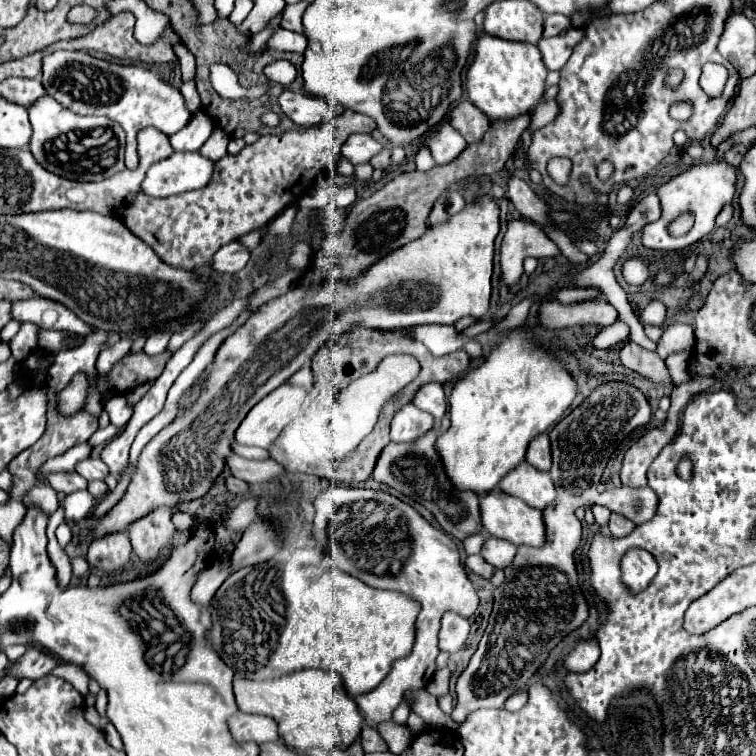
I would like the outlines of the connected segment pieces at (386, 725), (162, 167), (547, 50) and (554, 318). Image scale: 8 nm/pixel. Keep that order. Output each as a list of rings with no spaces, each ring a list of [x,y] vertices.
[[[383,722],[377,724],[375,730],[381,734],[381,738],[387,742],[389,750],[393,754],[399,754],[401,748],[407,748],[411,744],[411,740],[415,738],[415,734],[407,728],[407,726],[399,726],[395,722]]]
[[[175,152],[147,170],[145,180],[141,182],[141,192],[153,198],[181,194],[207,184],[211,172],[213,162],[197,152]]]
[[[571,28],[571,30],[567,30],[567,34],[559,34],[559,36],[539,40],[537,48],[539,48],[541,56],[543,56],[545,68],[547,70],[561,70],[565,66],[565,62],[569,60],[573,46],[581,38],[583,38],[583,30]]]
[[[591,298],[575,304],[543,302],[539,320],[547,328],[565,326],[609,326],[618,319],[618,312],[606,300]]]

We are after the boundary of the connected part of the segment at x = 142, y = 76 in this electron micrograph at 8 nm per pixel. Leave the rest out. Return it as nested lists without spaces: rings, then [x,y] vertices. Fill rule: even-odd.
[[[55,50],[55,52],[51,52],[43,58],[39,80],[43,80],[43,86],[47,88],[47,94],[51,98],[55,98],[59,104],[63,104],[65,108],[69,108],[71,112],[75,112],[75,114],[93,114],[93,116],[105,114],[107,118],[121,124],[125,134],[127,134],[125,166],[129,170],[137,168],[137,142],[135,142],[135,136],[141,128],[153,126],[153,128],[159,128],[161,132],[165,132],[165,134],[173,134],[173,132],[181,130],[183,126],[187,126],[187,122],[191,120],[191,114],[185,106],[185,100],[183,100],[183,94],[179,92],[179,88],[175,88],[171,82],[163,80],[161,74],[153,66],[145,66],[145,64],[127,64],[127,66],[123,66],[123,64],[113,64],[113,62],[107,62],[107,60],[99,60],[99,58],[91,56],[85,50]]]

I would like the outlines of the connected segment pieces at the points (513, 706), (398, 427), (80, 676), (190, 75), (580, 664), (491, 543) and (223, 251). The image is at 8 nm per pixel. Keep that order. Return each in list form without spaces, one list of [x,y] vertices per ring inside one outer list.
[[[517,692],[517,694],[513,694],[513,696],[505,702],[505,708],[507,708],[509,712],[517,712],[517,710],[521,710],[525,704],[527,704],[527,692]]]
[[[415,404],[403,406],[391,420],[391,440],[393,442],[411,442],[433,428],[435,420],[431,414],[415,408]]]
[[[59,664],[59,668],[55,668],[55,672],[49,672],[51,676],[59,676],[63,680],[67,680],[77,692],[81,692],[83,696],[87,694],[87,684],[89,684],[89,676],[79,668],[79,666],[73,666],[73,664]]]
[[[177,44],[177,46],[175,46],[175,54],[179,56],[182,80],[187,81],[193,79],[196,71],[195,56],[193,56],[187,48],[183,48],[183,44]]]
[[[585,640],[567,654],[565,666],[570,672],[584,673],[597,662],[597,658],[599,658],[599,644],[595,640]]]
[[[495,536],[487,538],[483,548],[481,548],[481,556],[495,568],[505,568],[511,564],[513,556],[517,552],[515,544],[507,544],[507,540],[499,540]]]
[[[231,242],[231,244],[225,244],[223,248],[219,248],[219,252],[215,252],[211,270],[219,272],[219,274],[235,274],[235,272],[243,270],[247,262],[249,262],[247,248],[241,246],[239,242]]]

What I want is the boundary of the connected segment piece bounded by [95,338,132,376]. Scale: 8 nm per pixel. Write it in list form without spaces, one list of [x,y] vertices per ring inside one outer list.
[[[121,338],[119,342],[110,347],[110,349],[101,351],[95,364],[98,373],[101,374],[101,376],[107,376],[113,364],[129,352],[131,345],[132,340]]]

